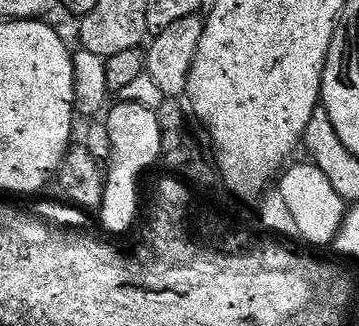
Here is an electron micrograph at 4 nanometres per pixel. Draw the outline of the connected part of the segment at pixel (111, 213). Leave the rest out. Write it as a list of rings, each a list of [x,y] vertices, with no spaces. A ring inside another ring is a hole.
[[[117,101],[115,105],[107,111],[106,125],[110,132],[112,156],[106,166],[104,199],[98,217],[110,233],[124,234],[135,224],[136,213],[140,210],[140,177],[156,161],[161,161],[164,130],[160,126],[161,115],[157,111],[130,102]]]

